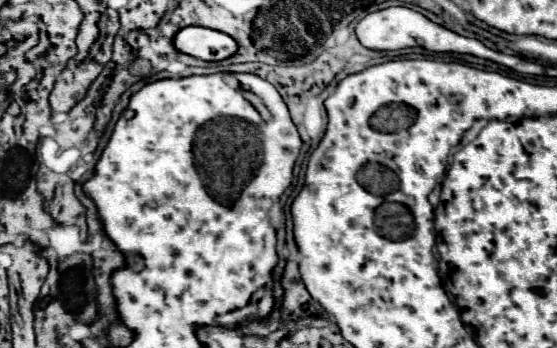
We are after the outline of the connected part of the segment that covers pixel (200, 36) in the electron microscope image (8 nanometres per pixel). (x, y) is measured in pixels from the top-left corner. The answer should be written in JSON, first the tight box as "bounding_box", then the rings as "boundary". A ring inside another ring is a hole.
{"bounding_box":[174,26,238,60],"boundary":[[[188,26],[182,28],[174,40],[176,48],[184,54],[190,54],[200,60],[226,60],[232,54],[236,54],[238,44],[232,36],[204,28],[204,26]]]}

